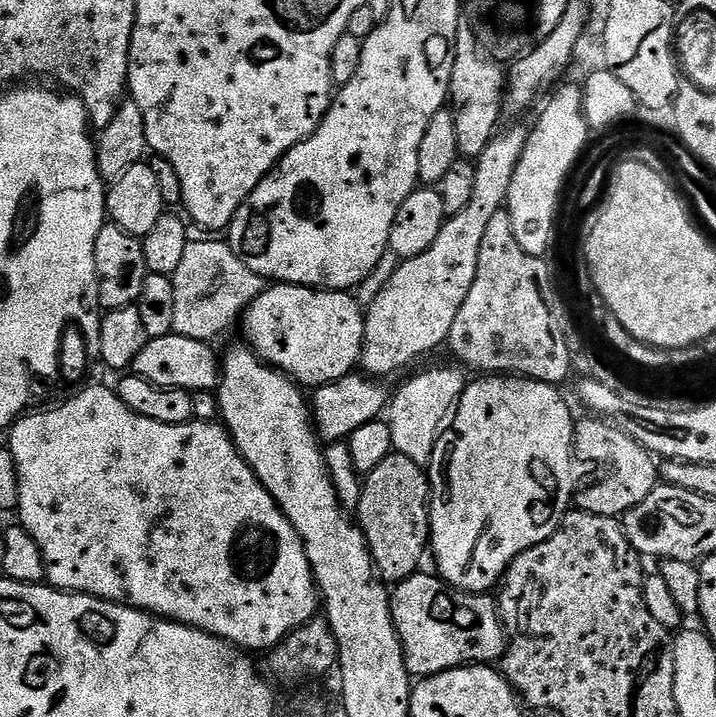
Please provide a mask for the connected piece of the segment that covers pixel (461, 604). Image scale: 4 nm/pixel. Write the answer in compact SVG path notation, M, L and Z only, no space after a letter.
M417 571L415 576L399 581L390 592L392 621L404 644L409 676L423 678L467 664L491 665L499 661L506 651L506 629L497 601L482 592L453 588L439 575L431 575Z

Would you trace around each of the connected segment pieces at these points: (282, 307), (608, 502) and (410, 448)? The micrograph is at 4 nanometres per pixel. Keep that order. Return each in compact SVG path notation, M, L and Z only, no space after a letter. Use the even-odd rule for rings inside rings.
M273 283L265 287L242 317L247 347L297 384L315 390L343 376L353 375L364 345L364 312L355 295Z
M587 418L575 425L574 456L584 463L584 477L574 488L574 504L581 512L623 517L658 486L658 464L652 453L603 418Z
M459 367L456 368L432 368L429 372L420 372L413 380L406 381L397 392L395 389L391 397L386 419L390 426L392 446L395 451L410 458L410 462L424 466L431 461L440 433L460 403L466 379L463 376L465 373Z

